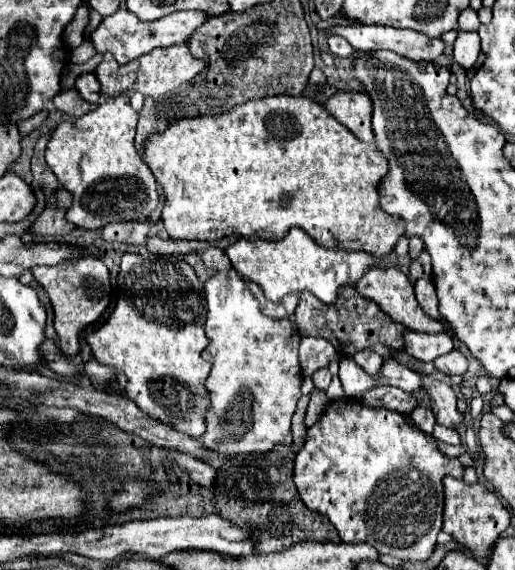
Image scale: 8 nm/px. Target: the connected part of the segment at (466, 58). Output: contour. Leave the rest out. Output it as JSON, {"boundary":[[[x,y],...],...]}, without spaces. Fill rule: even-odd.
{"boundary":[[[457,29],[457,31],[459,33],[457,33],[457,39],[453,43],[453,59],[463,69],[469,69],[469,67],[473,67],[473,63],[479,57],[481,41],[479,41],[479,35],[475,31],[463,31],[463,29]]]}

